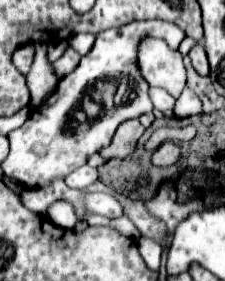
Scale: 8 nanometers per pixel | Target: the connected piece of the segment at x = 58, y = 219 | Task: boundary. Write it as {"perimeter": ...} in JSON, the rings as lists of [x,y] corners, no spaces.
{"perimeter":[[[56,202],[50,208],[48,214],[50,214],[48,216],[50,222],[56,224],[56,226],[60,226],[60,228],[74,228],[74,224],[78,222],[78,218],[74,214],[74,208],[70,204],[66,204],[66,202]]]}

